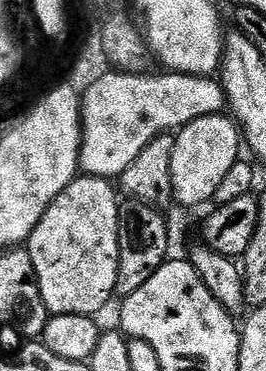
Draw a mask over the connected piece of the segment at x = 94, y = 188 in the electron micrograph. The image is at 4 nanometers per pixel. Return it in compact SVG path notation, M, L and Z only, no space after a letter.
M79 176L70 183L68 189L57 198L44 212L40 224L31 232L28 239L28 249L32 256L32 268L36 268L36 280L40 288L40 296L44 300L46 309L51 315L60 314L81 314L89 316L98 316L98 313L110 302L110 297L115 297L118 288L118 257L120 256L120 244L118 243L118 212L120 209L119 191L116 189L113 181L105 178L96 178L93 176Z

